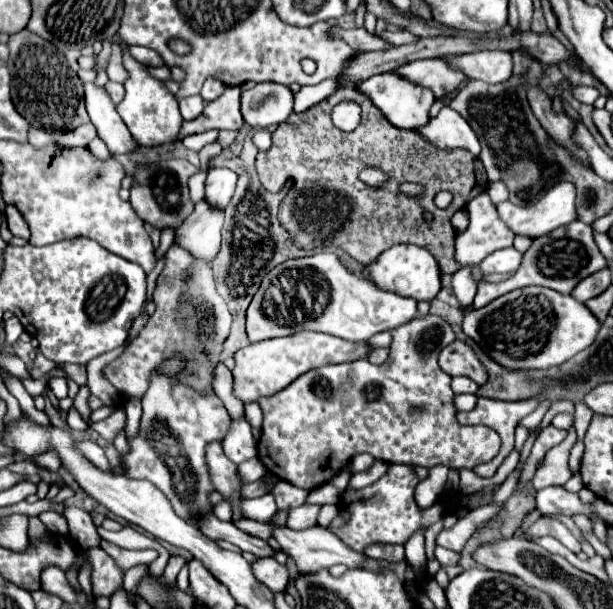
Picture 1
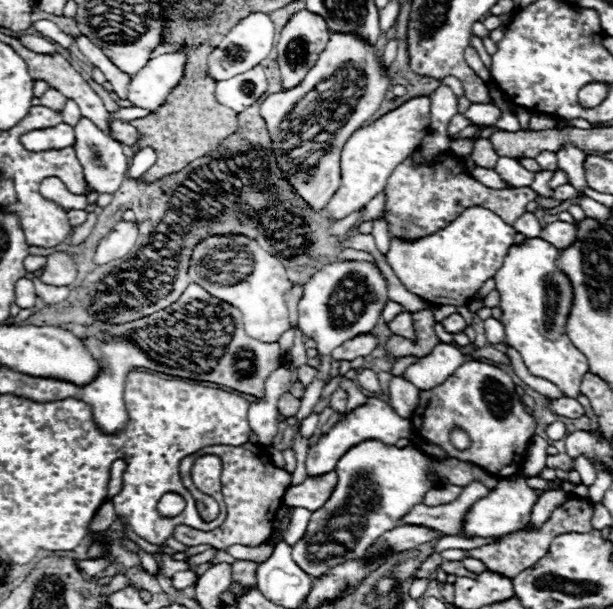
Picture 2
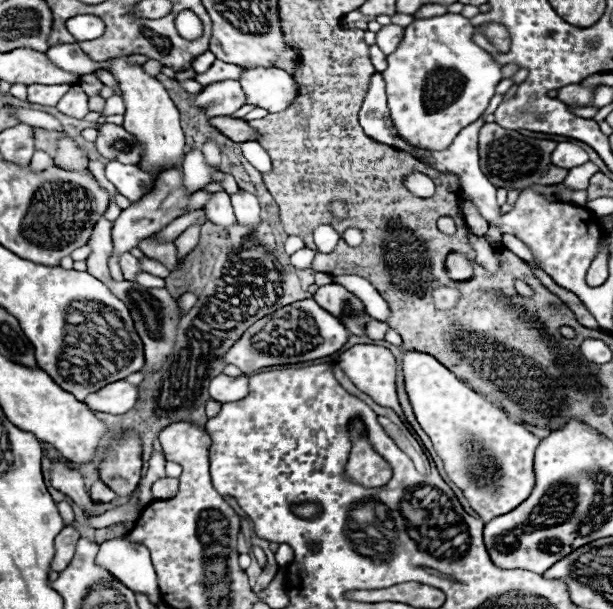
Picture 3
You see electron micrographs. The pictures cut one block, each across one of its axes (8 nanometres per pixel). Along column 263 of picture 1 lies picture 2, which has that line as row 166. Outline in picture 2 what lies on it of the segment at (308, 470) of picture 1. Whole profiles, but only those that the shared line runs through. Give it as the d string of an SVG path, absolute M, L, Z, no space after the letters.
M440 154L436 162L428 166L414 168L410 158L406 158L390 176L386 184L386 220L392 236L402 236L406 240L418 240L422 236L434 234L456 220L466 208L482 206L500 216L506 224L514 224L524 212L526 204L536 200L532 188L506 188L494 190L472 176L464 174L462 158L452 158L450 154Z

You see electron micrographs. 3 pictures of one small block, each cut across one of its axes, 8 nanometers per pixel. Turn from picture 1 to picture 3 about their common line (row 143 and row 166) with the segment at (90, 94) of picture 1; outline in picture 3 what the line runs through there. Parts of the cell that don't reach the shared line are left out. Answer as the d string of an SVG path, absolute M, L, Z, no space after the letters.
M108 162L104 168L104 174L116 186L116 190L122 196L126 196L130 202L140 200L146 194L142 186L150 182L150 176L142 172L138 166L122 164L122 162Z

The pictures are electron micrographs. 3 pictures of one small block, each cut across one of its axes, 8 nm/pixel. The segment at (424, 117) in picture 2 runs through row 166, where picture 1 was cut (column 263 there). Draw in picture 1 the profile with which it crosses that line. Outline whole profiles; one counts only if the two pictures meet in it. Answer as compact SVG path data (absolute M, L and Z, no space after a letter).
M300 332L284 338L270 338L258 344L248 344L236 352L236 368L234 374L234 392L242 402L256 402L260 396L272 396L292 384L298 376L308 370L326 366L326 364L340 364L340 362L354 362L360 358L368 358L372 352L370 344L364 342L348 342L330 334L322 332Z

